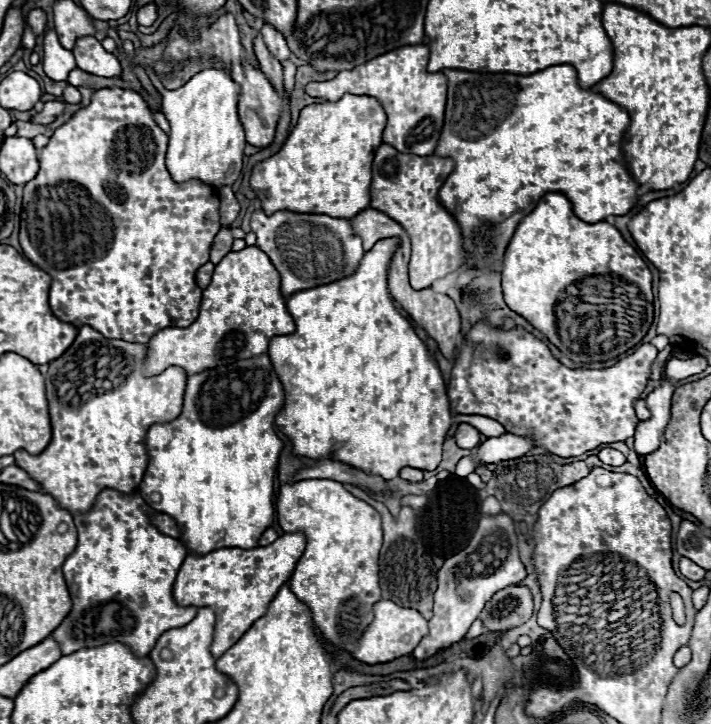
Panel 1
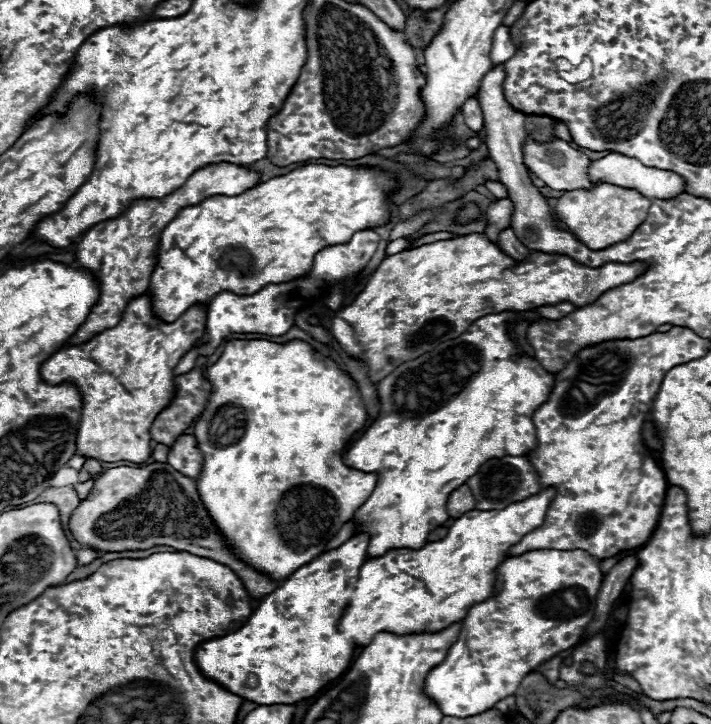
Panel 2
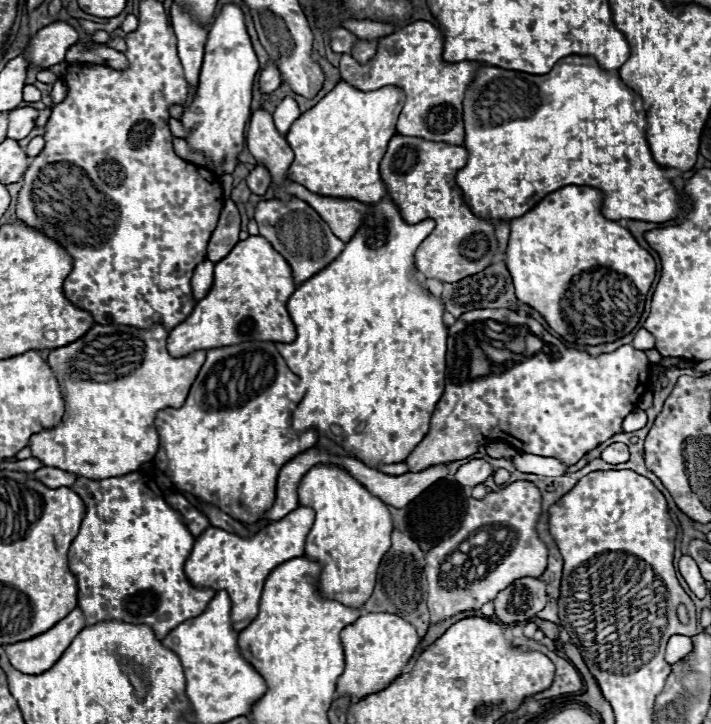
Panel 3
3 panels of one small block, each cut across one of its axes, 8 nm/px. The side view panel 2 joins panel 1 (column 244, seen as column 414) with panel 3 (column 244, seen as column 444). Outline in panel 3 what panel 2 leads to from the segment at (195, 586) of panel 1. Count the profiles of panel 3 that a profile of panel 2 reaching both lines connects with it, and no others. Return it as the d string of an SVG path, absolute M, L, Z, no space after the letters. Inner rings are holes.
M298 506L282 520L264 526L250 538L242 538L238 534L208 526L206 532L196 538L194 548L186 560L186 576L190 576L190 580L194 580L198 588L214 588L228 592L232 600L232 626L236 632L240 632L242 628L246 628L246 624L254 620L254 616L258 616L260 594L268 574L286 560L304 556L304 542L312 524L314 510L310 506Z

